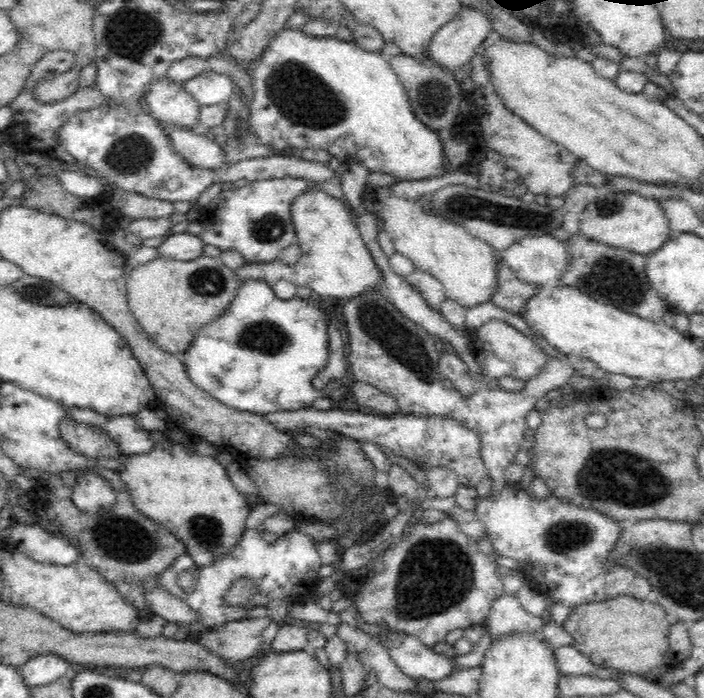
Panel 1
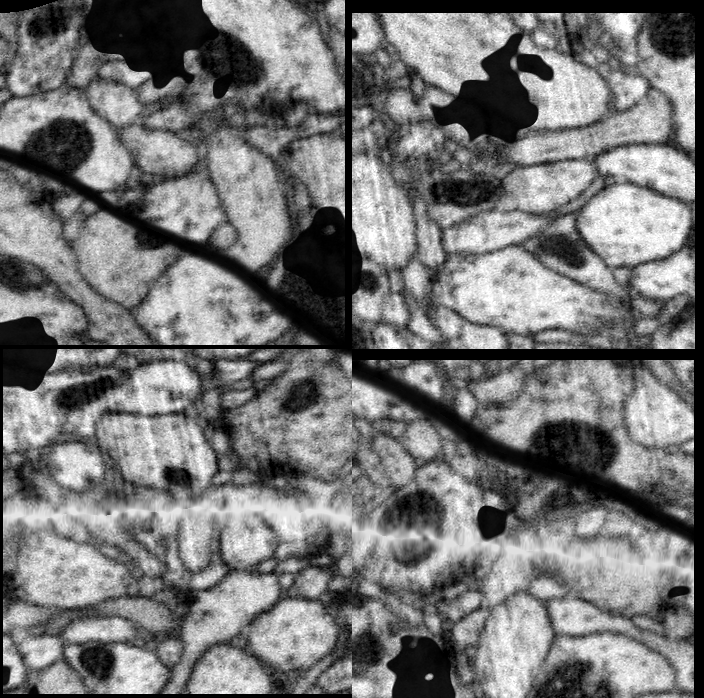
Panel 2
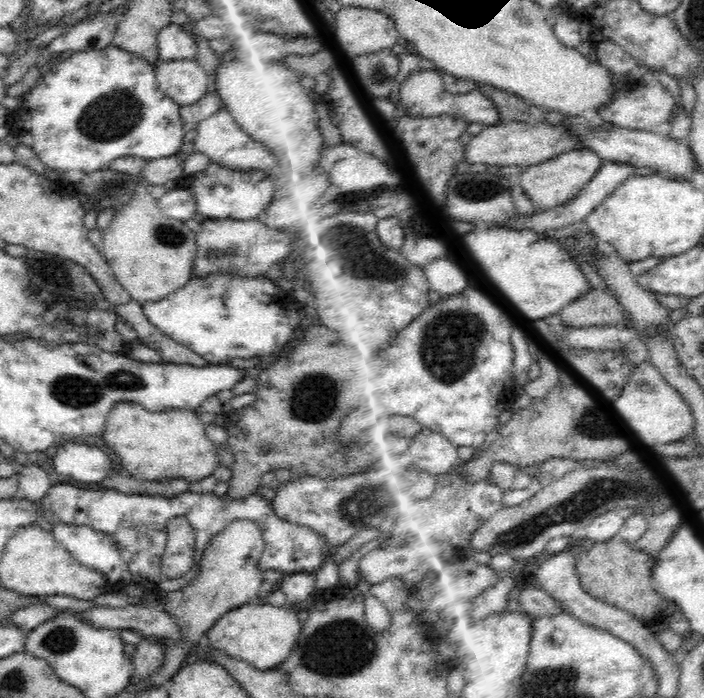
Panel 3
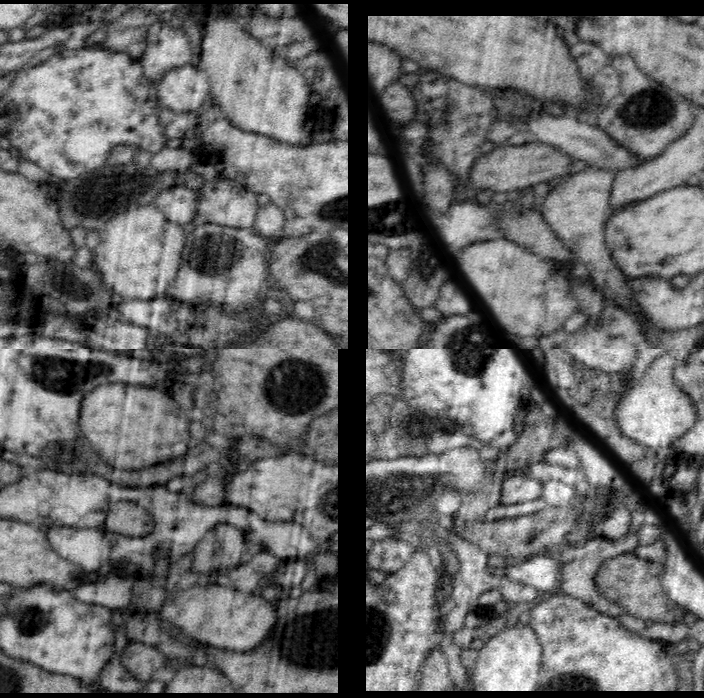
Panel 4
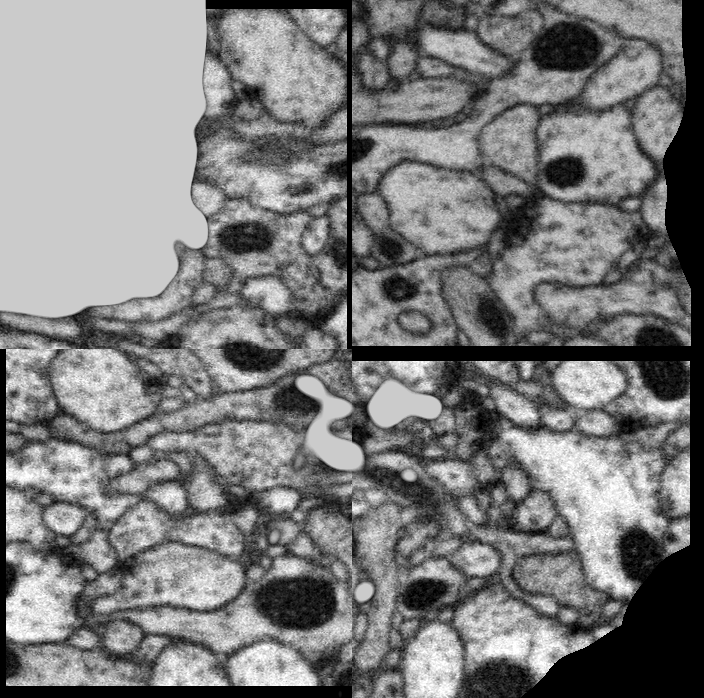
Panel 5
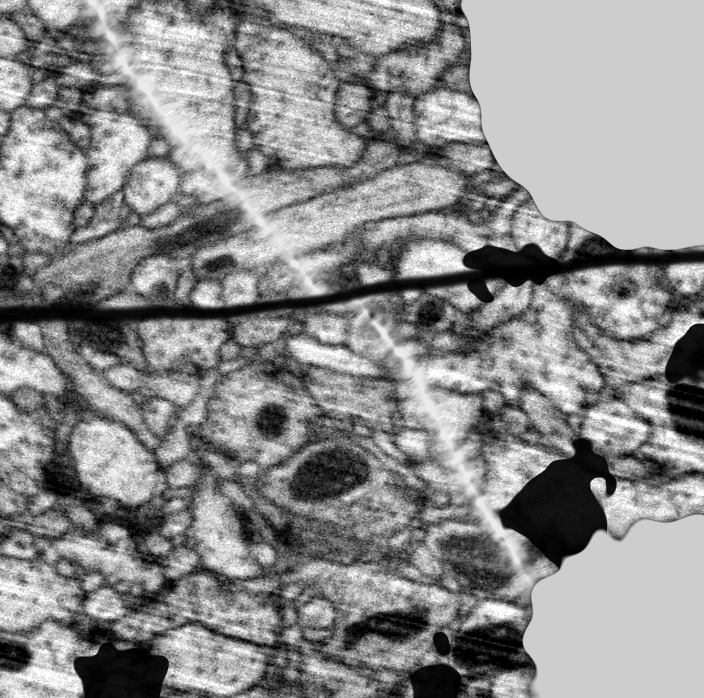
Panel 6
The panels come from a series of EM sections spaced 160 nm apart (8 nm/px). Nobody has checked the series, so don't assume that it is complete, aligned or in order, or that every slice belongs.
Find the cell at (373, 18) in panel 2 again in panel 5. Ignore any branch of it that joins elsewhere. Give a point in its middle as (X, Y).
(321, 18)

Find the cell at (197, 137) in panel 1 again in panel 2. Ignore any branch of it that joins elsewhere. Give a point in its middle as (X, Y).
(155, 152)

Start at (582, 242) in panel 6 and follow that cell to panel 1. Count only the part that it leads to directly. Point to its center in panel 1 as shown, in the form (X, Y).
(692, 275)

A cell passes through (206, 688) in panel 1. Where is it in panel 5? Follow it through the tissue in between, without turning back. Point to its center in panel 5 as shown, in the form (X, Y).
(187, 681)

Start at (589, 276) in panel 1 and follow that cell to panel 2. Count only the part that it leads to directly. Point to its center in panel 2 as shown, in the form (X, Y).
(560, 247)

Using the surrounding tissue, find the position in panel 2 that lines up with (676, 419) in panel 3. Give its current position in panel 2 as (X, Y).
(671, 422)

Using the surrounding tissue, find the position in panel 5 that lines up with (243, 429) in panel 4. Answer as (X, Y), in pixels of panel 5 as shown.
(215, 391)

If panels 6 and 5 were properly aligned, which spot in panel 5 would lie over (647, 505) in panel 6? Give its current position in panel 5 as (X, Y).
(608, 459)

